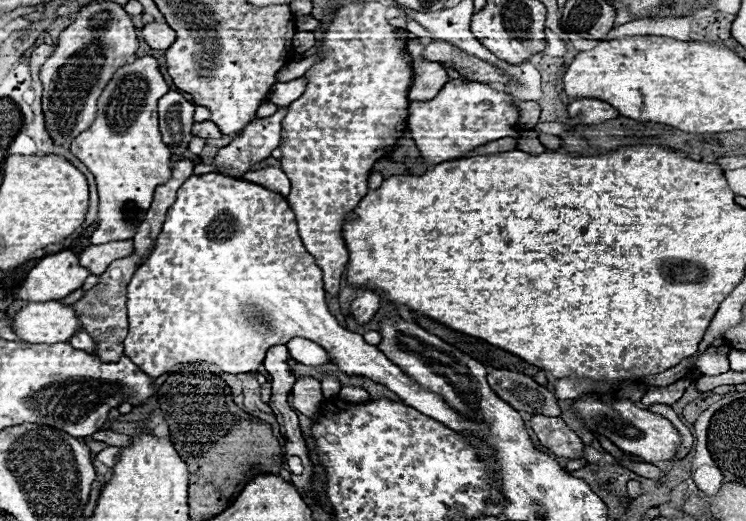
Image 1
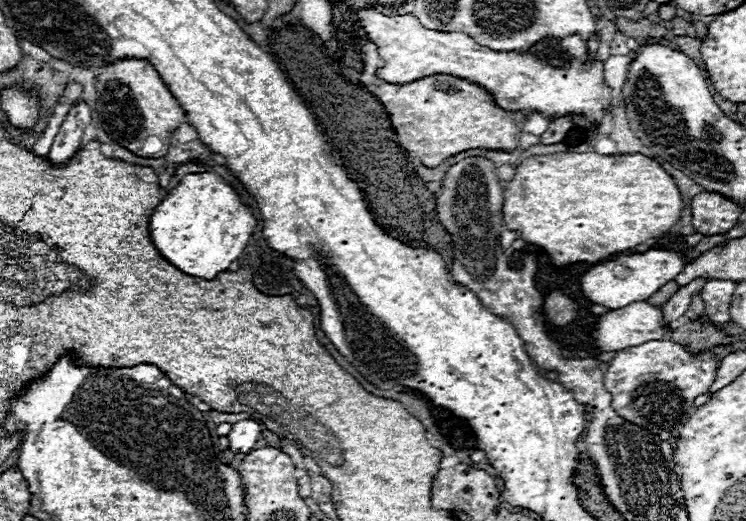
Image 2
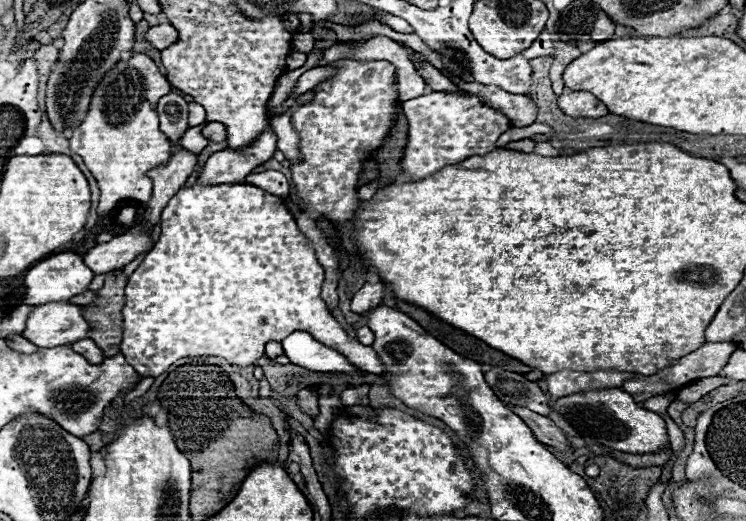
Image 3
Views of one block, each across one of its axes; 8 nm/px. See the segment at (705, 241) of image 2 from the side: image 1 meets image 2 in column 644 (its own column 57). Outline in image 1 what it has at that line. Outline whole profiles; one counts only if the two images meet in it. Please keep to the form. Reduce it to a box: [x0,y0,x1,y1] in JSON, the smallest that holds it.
[18,250,88,302]

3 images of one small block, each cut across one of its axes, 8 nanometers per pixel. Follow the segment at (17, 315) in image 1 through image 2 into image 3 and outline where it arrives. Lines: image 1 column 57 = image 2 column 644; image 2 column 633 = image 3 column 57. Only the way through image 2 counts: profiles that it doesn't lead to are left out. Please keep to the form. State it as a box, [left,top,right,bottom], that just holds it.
[22,302,90,348]

